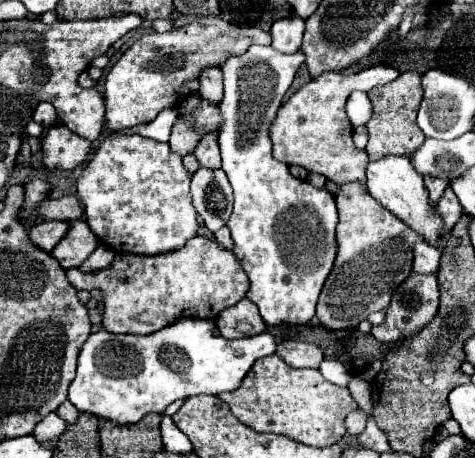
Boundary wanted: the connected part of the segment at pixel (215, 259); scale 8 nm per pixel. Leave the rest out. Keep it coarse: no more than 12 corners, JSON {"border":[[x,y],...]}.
{"border":[[194,236],[116,254],[76,290],[100,288],[108,332],[214,320],[248,292],[236,256]]}

